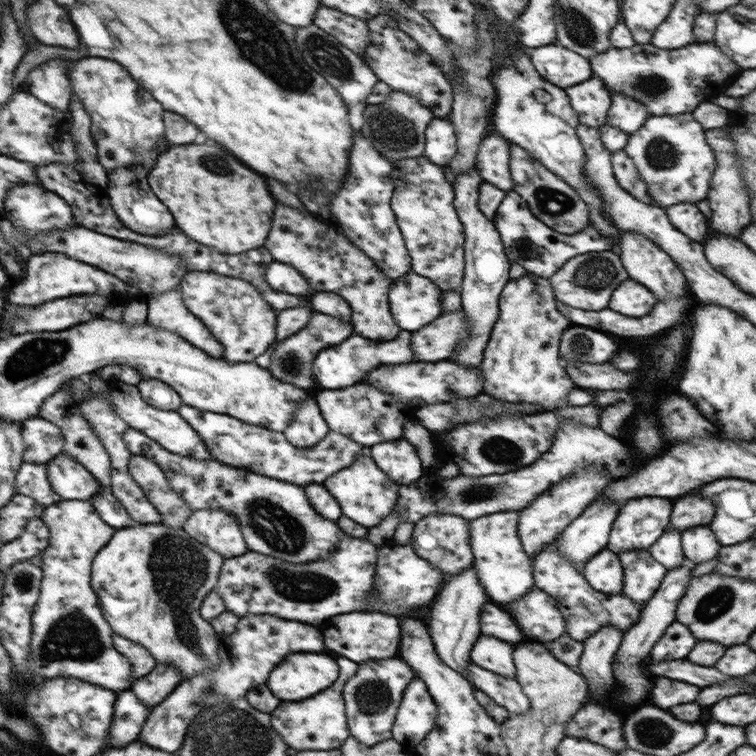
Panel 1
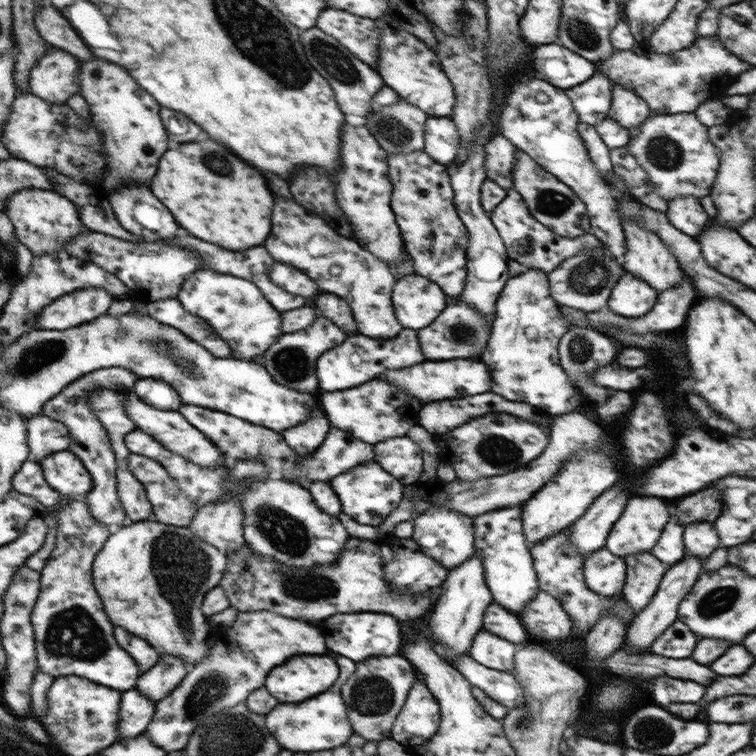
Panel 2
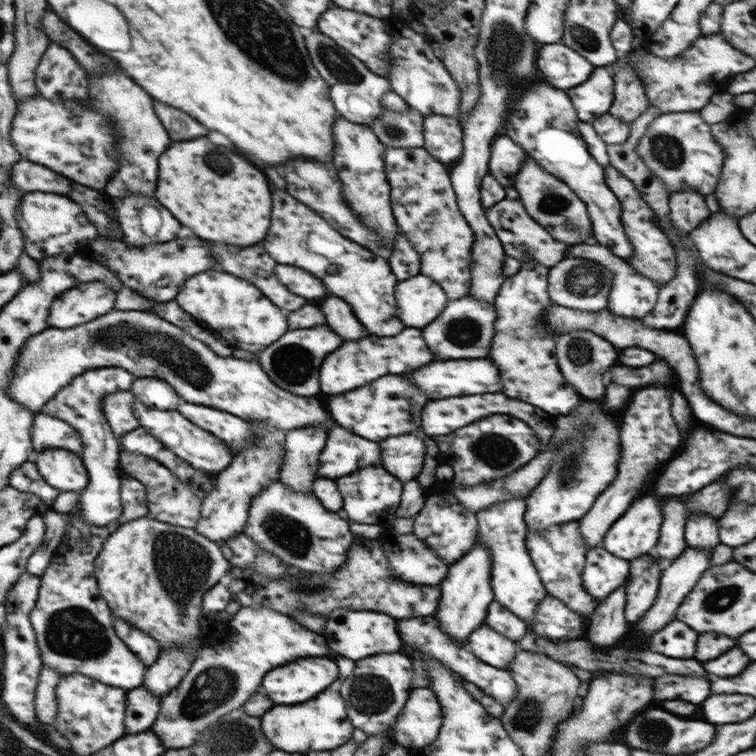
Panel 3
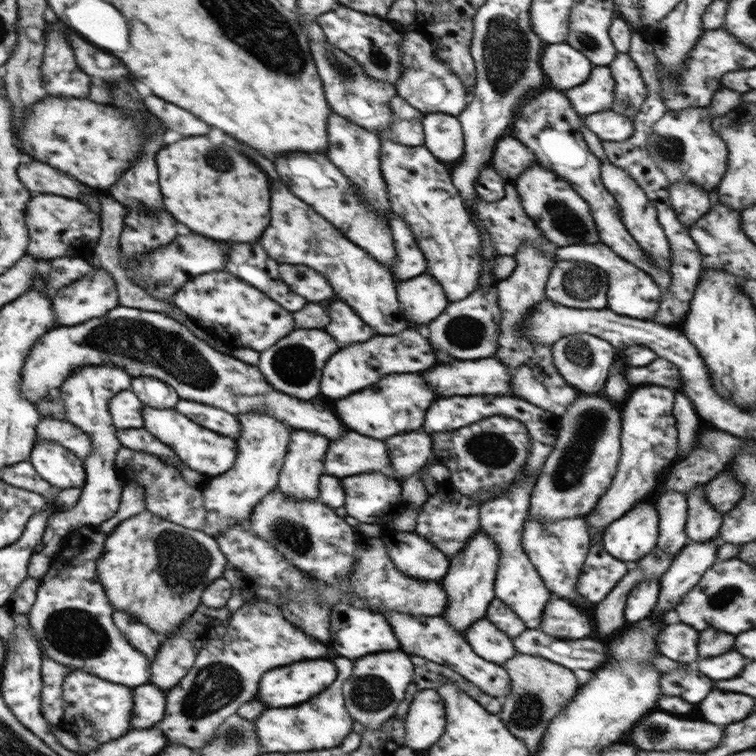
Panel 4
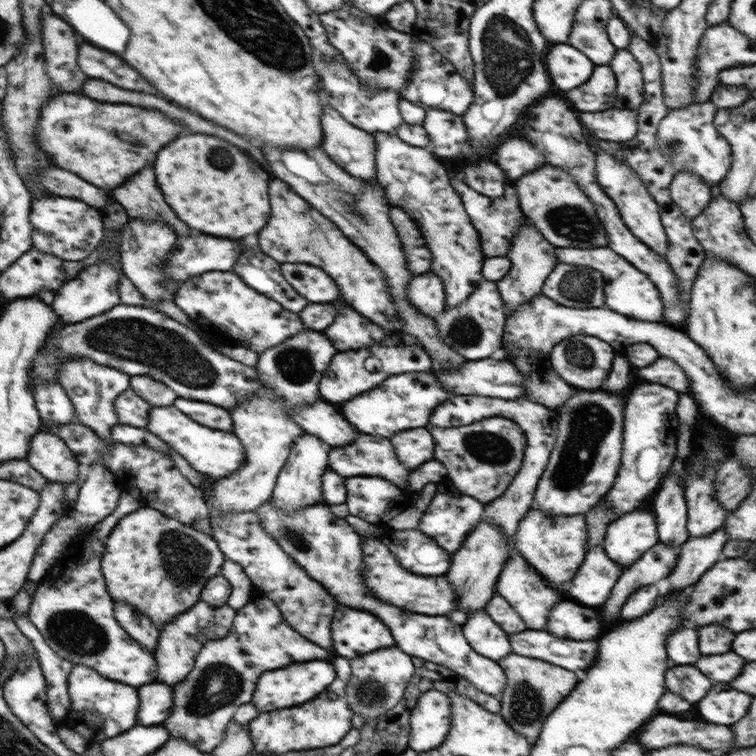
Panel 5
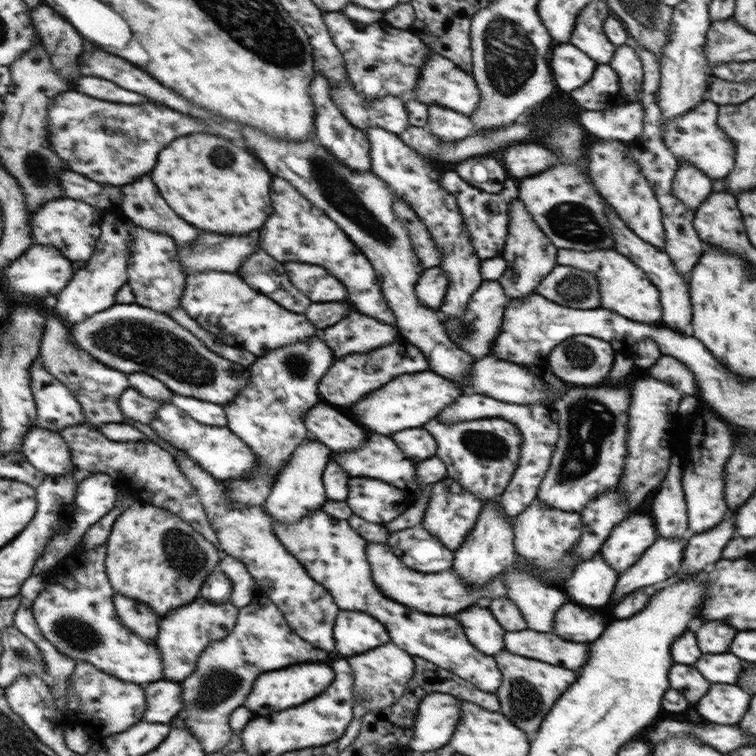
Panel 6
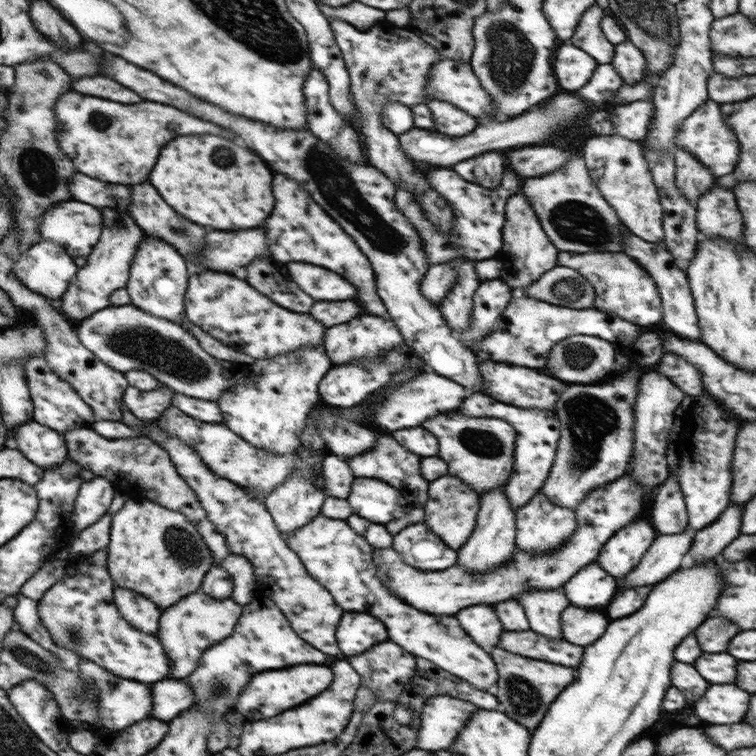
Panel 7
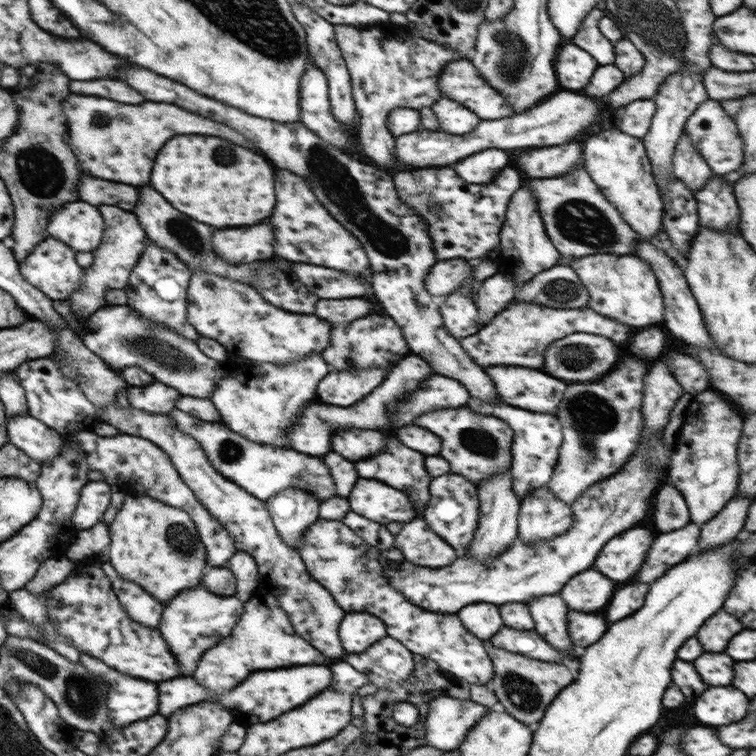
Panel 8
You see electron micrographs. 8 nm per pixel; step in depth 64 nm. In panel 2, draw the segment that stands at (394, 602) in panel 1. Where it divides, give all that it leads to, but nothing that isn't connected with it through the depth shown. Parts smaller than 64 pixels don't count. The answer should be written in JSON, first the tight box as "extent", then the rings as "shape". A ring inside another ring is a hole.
{"extent":[382,538,449,594],"shape":[[[412,538],[384,544],[382,560],[386,568],[386,580],[396,588],[406,588],[414,594],[428,592],[434,586],[440,586],[448,576],[449,570],[424,554]]]}

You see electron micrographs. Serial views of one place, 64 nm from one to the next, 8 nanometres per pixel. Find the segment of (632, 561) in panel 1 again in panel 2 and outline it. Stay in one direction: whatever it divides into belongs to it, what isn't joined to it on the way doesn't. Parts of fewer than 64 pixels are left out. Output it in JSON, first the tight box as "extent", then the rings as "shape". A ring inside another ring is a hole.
{"extent":[622,552,668,617],"shape":[[[650,552],[630,554],[623,559],[626,561],[626,578],[622,596],[635,617],[656,594],[668,566]]]}

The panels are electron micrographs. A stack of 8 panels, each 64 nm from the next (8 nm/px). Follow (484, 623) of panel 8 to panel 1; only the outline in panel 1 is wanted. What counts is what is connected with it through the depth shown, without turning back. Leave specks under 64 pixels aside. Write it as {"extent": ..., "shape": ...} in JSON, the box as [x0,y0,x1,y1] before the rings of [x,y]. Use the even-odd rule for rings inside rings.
{"extent":[470,635,516,677],"shape":[[[480,635],[470,653],[476,665],[506,677],[515,677],[516,667],[512,660],[514,646],[498,637]]]}

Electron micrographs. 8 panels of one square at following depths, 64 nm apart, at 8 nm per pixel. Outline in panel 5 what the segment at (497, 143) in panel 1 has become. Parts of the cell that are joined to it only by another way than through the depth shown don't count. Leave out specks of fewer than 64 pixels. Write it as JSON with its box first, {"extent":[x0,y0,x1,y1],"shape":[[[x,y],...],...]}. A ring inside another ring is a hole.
{"extent":[491,138,546,181],"shape":[[[508,138],[504,144],[498,143],[496,146],[491,156],[509,181],[515,181],[526,172],[546,165],[546,157],[542,156],[542,152],[524,138]]]}

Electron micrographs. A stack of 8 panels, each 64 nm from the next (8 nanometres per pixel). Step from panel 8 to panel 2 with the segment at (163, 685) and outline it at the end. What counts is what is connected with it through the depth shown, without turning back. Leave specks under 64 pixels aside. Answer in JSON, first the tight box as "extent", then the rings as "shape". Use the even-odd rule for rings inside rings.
{"extent":[120,688,157,738],"shape":[[[135,688],[122,693],[120,736],[134,738],[143,735],[156,713],[157,704]]]}

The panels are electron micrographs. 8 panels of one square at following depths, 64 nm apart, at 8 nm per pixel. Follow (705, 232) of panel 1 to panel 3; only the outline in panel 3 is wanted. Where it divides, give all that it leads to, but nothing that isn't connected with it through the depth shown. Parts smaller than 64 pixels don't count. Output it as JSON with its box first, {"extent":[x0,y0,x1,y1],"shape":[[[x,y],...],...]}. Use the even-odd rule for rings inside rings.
{"extent":[669,191,711,235],"shape":[[[674,191],[669,195],[670,219],[680,233],[689,235],[711,212],[702,193]]]}

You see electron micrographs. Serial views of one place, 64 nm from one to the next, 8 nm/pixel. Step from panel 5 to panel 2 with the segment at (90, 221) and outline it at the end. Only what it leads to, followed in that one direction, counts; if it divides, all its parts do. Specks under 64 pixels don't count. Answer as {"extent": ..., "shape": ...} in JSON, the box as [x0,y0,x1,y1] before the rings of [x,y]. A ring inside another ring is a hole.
{"extent":[5,190,92,256],"shape":[[[18,190],[9,196],[5,212],[14,225],[15,237],[32,251],[33,256],[47,256],[50,252],[60,252],[72,238],[92,232],[80,220],[78,207],[74,206],[68,197],[55,190]]]}

